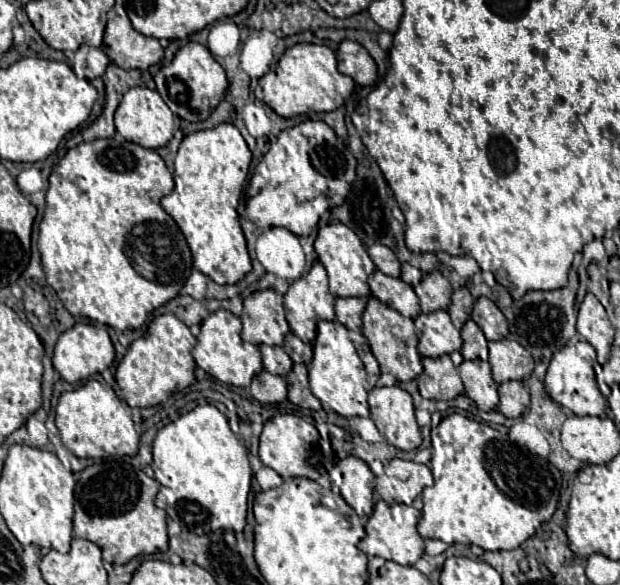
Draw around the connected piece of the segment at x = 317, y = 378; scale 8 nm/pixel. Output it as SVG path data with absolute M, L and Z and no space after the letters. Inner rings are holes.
M338 320L318 322L318 332L314 340L314 358L308 368L312 394L322 404L326 404L328 408L332 408L344 418L368 416L370 414L370 408L366 402L368 390L376 384L380 370L376 360L364 360L364 358L372 358L372 354L362 334L348 330ZM368 364L372 364L372 368L368 368Z

